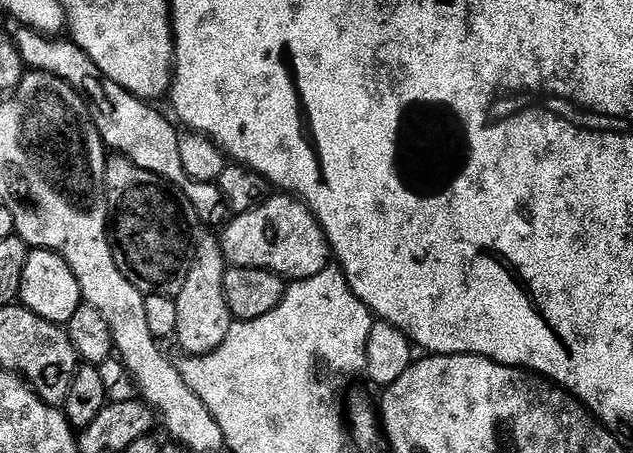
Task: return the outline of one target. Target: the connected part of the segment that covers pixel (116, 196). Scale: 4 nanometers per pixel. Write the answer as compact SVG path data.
M117 154L111 155L106 161L104 186L106 202L110 206L108 228L120 257L124 278L128 278L128 282L132 282L132 286L136 286L144 294L176 298L184 287L184 282L188 282L188 270L194 265L194 231L200 228L200 221L192 202L188 202L184 193L164 178L136 166L127 156Z

